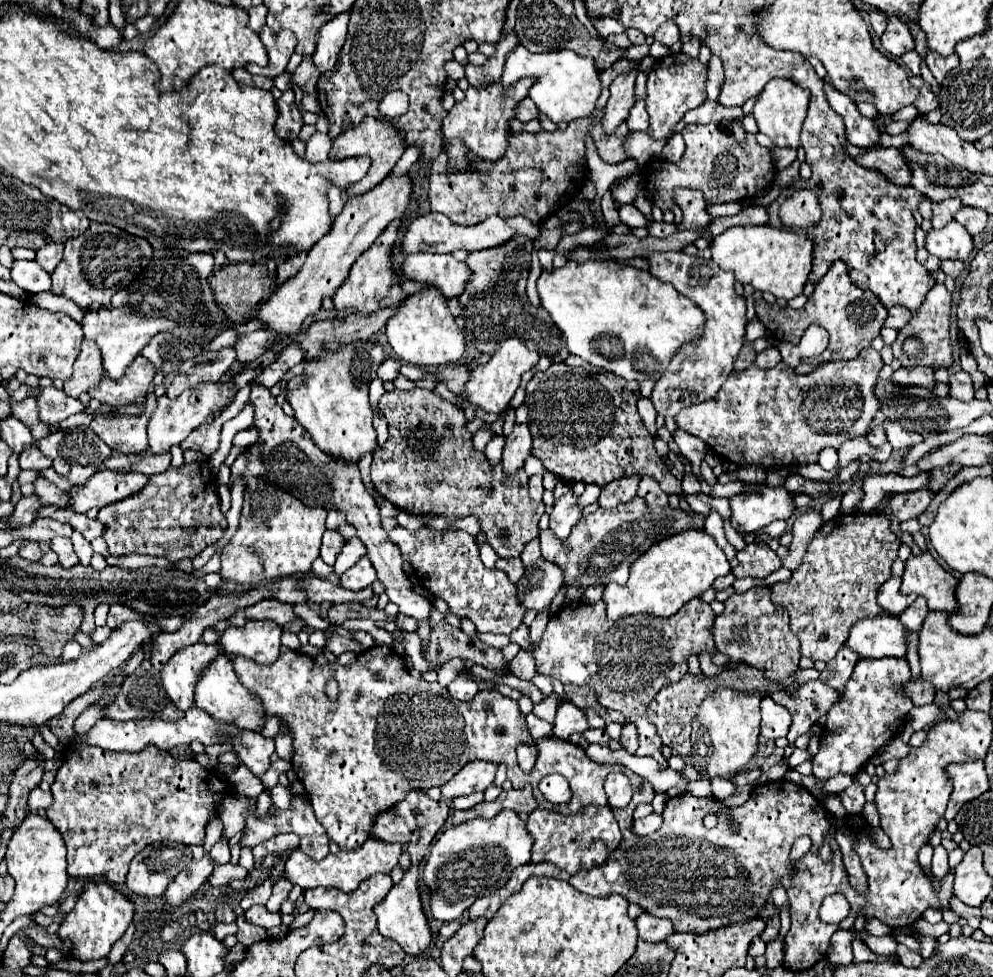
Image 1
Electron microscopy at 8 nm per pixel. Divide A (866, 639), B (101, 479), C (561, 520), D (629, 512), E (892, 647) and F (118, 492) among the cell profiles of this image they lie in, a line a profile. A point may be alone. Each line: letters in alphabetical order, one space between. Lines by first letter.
A E
B F
C
D

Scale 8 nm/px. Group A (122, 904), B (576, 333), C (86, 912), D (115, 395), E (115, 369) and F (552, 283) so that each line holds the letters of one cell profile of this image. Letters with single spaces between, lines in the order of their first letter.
A C
B F
D
E

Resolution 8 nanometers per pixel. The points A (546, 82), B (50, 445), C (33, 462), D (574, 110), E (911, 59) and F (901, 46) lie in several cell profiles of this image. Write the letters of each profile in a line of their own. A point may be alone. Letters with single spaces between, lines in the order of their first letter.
A D
B
C
E
F

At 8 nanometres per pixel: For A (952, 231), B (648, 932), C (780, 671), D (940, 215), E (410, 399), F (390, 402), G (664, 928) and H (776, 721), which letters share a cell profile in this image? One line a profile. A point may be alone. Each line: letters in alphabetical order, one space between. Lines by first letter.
A
B G
C
D
E F
H

